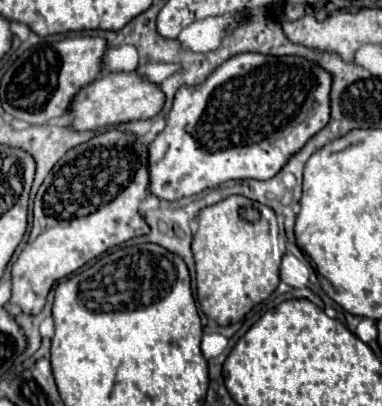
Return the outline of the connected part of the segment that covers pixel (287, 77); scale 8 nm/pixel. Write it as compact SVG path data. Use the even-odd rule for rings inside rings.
M240 53L230 57L204 83L178 89L166 119L166 129L148 149L152 159L150 193L174 201L226 181L272 179L308 143L308 139L330 123L330 89L332 75L306 57L274 57L262 53Z

